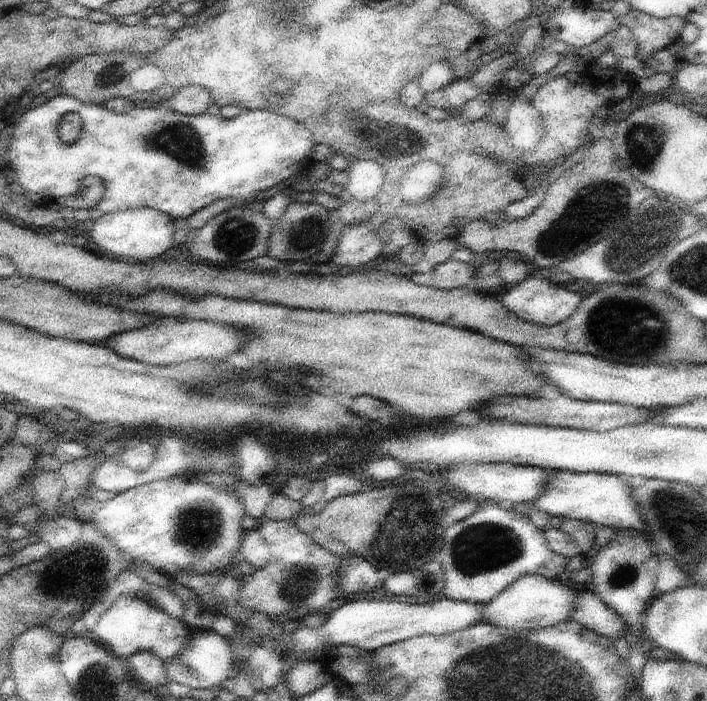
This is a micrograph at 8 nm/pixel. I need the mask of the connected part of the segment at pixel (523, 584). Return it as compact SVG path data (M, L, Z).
M526 574L524 578L516 580L510 588L500 592L496 598L482 604L484 610L482 610L480 623L520 630L554 626L554 624L572 619L572 608L576 604L576 594L572 588L569 588L569 583L566 583L565 580L554 580L542 575Z

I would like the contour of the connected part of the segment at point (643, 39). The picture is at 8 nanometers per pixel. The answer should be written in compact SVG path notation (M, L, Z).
M632 8L629 13L626 13L621 22L628 26L632 31L634 38L637 39L638 51L634 56L638 58L645 65L651 65L653 60L653 54L668 48L670 44L674 44L676 40L680 38L684 26L686 26L686 20L677 16L665 17L665 18L651 18L635 8Z

